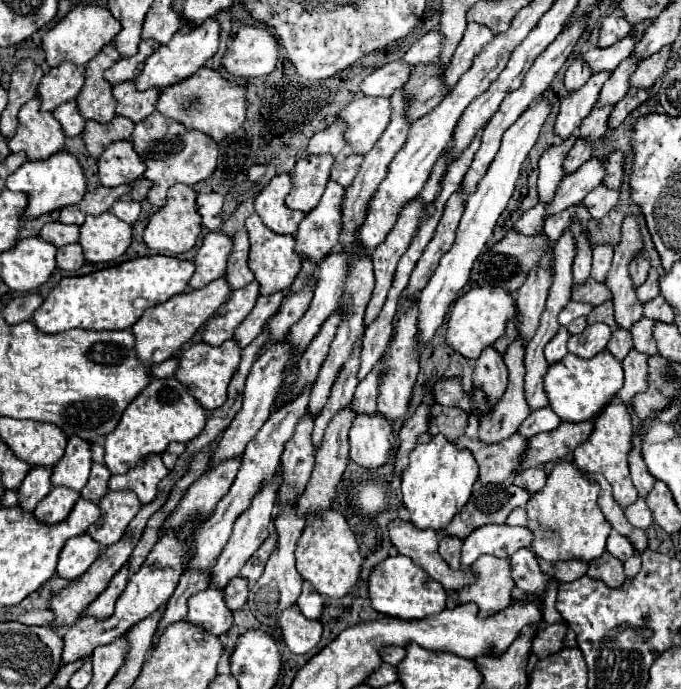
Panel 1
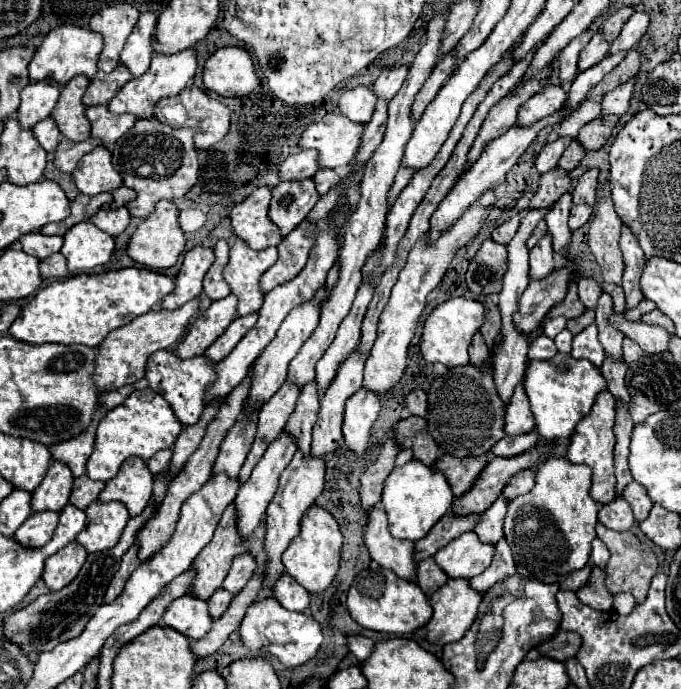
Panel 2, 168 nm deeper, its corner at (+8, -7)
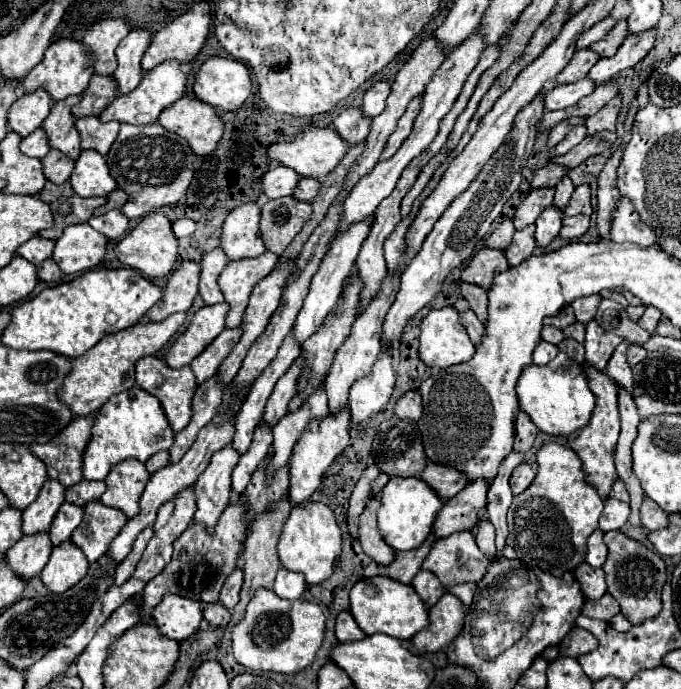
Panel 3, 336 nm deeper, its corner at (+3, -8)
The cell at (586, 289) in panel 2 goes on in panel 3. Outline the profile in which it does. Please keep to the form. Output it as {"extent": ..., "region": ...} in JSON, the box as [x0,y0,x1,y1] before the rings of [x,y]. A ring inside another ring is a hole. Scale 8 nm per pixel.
{"extent":[571,295,601,323],"region":[[[589,295],[589,297],[579,297],[571,303],[577,321],[581,323],[589,323],[595,317],[595,311],[601,303],[601,295]]]}

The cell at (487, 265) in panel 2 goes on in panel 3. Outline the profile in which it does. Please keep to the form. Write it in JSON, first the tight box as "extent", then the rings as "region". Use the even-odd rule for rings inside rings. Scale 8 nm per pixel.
{"extent":[461,247,509,289],"region":[[[485,247],[479,253],[475,253],[469,267],[461,273],[461,279],[465,283],[473,283],[473,285],[479,285],[483,289],[489,289],[495,275],[507,271],[507,267],[509,267],[509,263],[507,263],[505,251]]]}

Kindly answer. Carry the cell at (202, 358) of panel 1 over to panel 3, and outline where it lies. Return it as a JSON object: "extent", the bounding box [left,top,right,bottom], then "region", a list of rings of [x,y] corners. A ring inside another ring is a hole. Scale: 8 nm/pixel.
{"extent":[135,357,197,433],"region":[[[143,357],[143,359],[137,361],[135,369],[137,369],[137,385],[141,389],[149,391],[151,395],[155,395],[161,401],[161,405],[163,405],[163,409],[167,413],[167,419],[169,419],[171,429],[177,433],[183,427],[187,427],[187,423],[191,421],[191,399],[193,399],[195,387],[197,387],[195,375],[193,375],[191,367],[185,365],[181,369],[171,369],[159,357]]]}

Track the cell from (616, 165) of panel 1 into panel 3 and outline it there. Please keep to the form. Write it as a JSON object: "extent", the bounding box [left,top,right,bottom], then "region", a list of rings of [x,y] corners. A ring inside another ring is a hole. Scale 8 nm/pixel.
{"extent":[565,185,591,215],"region":[[[579,185],[569,201],[569,207],[565,209],[565,215],[591,215],[591,189],[587,189],[585,185]]]}

